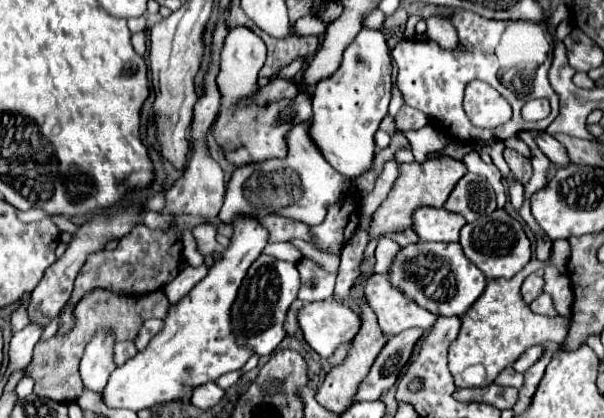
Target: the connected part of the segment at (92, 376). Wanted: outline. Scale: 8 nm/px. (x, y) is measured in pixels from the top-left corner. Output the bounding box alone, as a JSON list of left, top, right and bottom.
[80,332,116,396]

